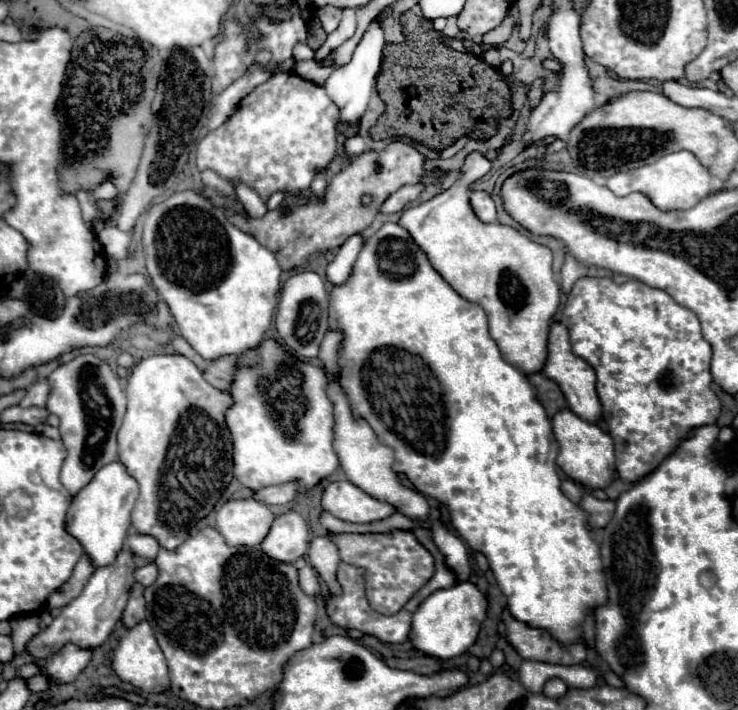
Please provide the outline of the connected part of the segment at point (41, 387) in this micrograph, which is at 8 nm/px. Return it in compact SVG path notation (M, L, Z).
M37 380L27 388L27 394L19 406L45 406L47 396L49 396L47 380Z

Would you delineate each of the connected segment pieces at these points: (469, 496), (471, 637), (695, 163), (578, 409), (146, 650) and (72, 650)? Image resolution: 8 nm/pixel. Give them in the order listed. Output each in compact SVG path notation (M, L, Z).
M383 224L361 248L357 256L357 264L353 264L353 276L345 280L345 284L333 286L331 290L331 304L329 304L329 328L337 328L343 334L341 348L337 350L339 354L339 384L349 400L351 414L355 420L365 420L381 444L389 446L395 452L395 462L393 470L399 474L405 474L407 480L415 486L417 492L431 496L445 504L451 514L451 524L459 532L461 538L467 540L467 544L475 552L483 552L495 580L501 588L501 592L507 596L509 612L521 620L527 622L533 628L545 628L553 634L553 638L569 644L575 640L583 638L581 622L585 618L587 608L595 608L599 604L607 602L607 588L605 588L605 576L601 572L601 558L599 558L599 546L597 542L589 536L589 530L585 528L587 514L573 504L565 494L561 492L559 476L557 476L557 452L559 446L553 438L551 430L551 420L545 414L545 408L535 396L535 388L527 380L527 376L499 354L497 344L487 332L487 316L481 306L461 298L443 278L441 274L429 264L429 258L425 252L415 244L411 234L401 226L401 224Z
M457 582L453 588L437 590L425 598L413 614L413 644L427 656L449 660L465 654L477 640L479 628L487 616L487 598L473 582Z
M681 150L669 156L663 156L661 160L645 168L635 168L633 172L621 172L617 176L611 176L605 182L605 186L615 196L641 192L643 196L649 196L649 200L653 200L655 208L661 208L663 212L671 212L671 210L693 208L697 202L701 202L711 192L711 174L701 166L701 162L691 152Z
M553 322L551 324L551 330L549 330L549 340L547 340L547 360L545 360L545 366L543 366L543 374L551 380L555 380L559 384L559 388L563 390L565 398L567 398L567 404L569 408L581 416L583 420L589 420L589 422L595 422L599 416L601 416L601 402L597 398L597 390L595 390L595 372L593 368L581 360L579 356L573 354L571 350L571 344L569 344L569 330L565 328L563 322Z
M143 620L141 624L127 628L123 638L119 640L119 644L115 646L115 650L111 652L111 666L115 670L115 674L123 680L129 682L141 690L147 692L161 692L169 686L169 674L167 674L167 662L165 656L153 636L153 630L149 626L147 620Z
M65 644L61 652L55 652L45 662L45 672L55 682L73 682L77 674L89 664L91 650L89 648L77 648L77 644Z

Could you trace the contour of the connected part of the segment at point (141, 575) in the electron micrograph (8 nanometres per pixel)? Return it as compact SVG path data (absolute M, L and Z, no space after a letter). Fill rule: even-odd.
M151 562L151 564L145 564L145 566L137 568L135 570L135 580L143 586L151 586L157 580L157 566Z

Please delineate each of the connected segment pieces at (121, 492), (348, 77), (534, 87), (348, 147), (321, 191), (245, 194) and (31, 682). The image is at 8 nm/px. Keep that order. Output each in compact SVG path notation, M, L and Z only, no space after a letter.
M115 460L113 464L107 464L93 476L93 480L73 498L71 508L67 512L67 532L75 536L85 554L91 558L93 566L107 566L115 560L117 552L123 546L123 540L127 536L127 530L131 528L131 510L135 506L135 500L139 496L139 484L129 476L127 468Z
M373 20L373 24L369 24L367 32L363 34L359 46L355 48L353 52L353 58L349 64L337 68L329 80L325 82L325 90L327 94L331 96L331 100L337 104L337 108L341 110L341 120L351 124L351 122L357 122L365 110L367 110L367 104L369 104L369 98L373 94L373 86L375 86L375 78L377 78L377 72L379 72L379 64L381 64L381 58L383 58L383 46L385 46L385 36L383 36L383 26L379 20Z
M539 76L539 78L535 78L533 82L531 82L531 86L529 86L529 90L527 90L527 100L529 100L529 108L531 110L535 110L537 108L537 104L543 100L543 86L545 86L545 78L543 76Z
M361 136L349 138L349 140L345 142L345 152L347 152L349 156L357 156L357 154L361 154L361 152L365 152L365 150L367 150L367 148L365 148L365 142L363 142Z
M321 170L321 172L315 176L313 184L311 184L311 194L317 198L317 202L323 202L323 198L325 198L325 188L327 188L325 170Z
M237 182L235 184L235 192L237 192L237 198L239 198L239 202L243 204L243 208L245 208L245 212L249 216L253 216L253 218L265 216L267 206L261 202L261 198L251 188L247 188L247 186L243 186L243 184Z
M37 674L33 678L27 678L27 686L31 692L45 692L51 688L51 680L47 674Z

